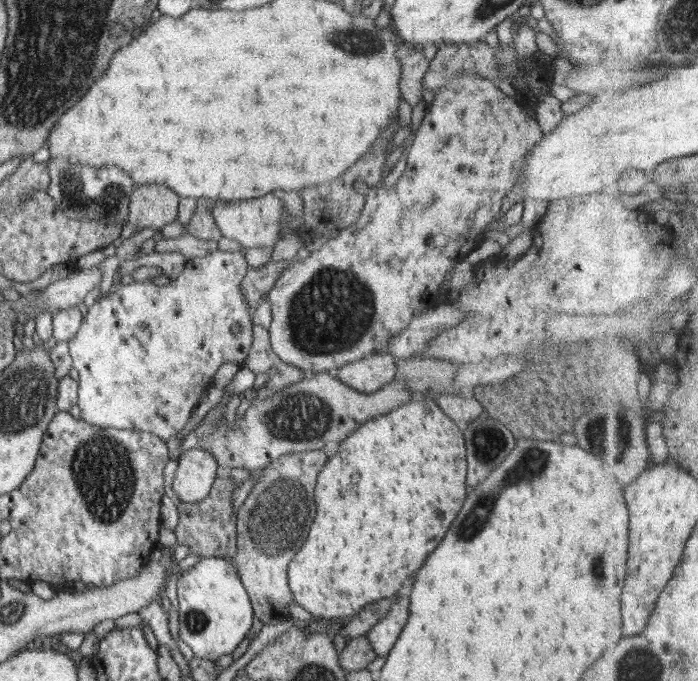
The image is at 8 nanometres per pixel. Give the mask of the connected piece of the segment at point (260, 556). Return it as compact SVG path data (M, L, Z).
M322 449L292 452L282 456L263 468L262 476L236 514L237 552L232 560L249 595L253 612L263 622L291 618L289 606L293 595L288 584L287 568L293 556L296 556L296 548L304 544L308 528L316 516L314 490L318 474L326 462L327 456Z

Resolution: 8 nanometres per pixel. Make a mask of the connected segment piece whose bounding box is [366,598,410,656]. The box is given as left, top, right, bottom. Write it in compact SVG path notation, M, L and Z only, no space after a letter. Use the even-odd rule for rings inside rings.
M400 598L390 612L384 615L370 631L367 638L370 640L370 646L374 648L377 656L385 656L389 650L394 647L396 639L400 636L406 621L408 621L408 598Z

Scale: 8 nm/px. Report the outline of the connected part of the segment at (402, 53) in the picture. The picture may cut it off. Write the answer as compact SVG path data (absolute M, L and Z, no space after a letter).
M402 44L395 54L402 64L402 77L400 77L402 99L414 107L423 100L423 78L429 69L430 61L424 56L422 49L406 44Z

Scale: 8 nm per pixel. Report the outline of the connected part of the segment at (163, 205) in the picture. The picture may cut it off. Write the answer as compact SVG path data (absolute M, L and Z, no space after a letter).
M142 184L135 187L128 206L128 222L121 239L128 239L143 228L160 230L176 220L181 198L164 184Z

